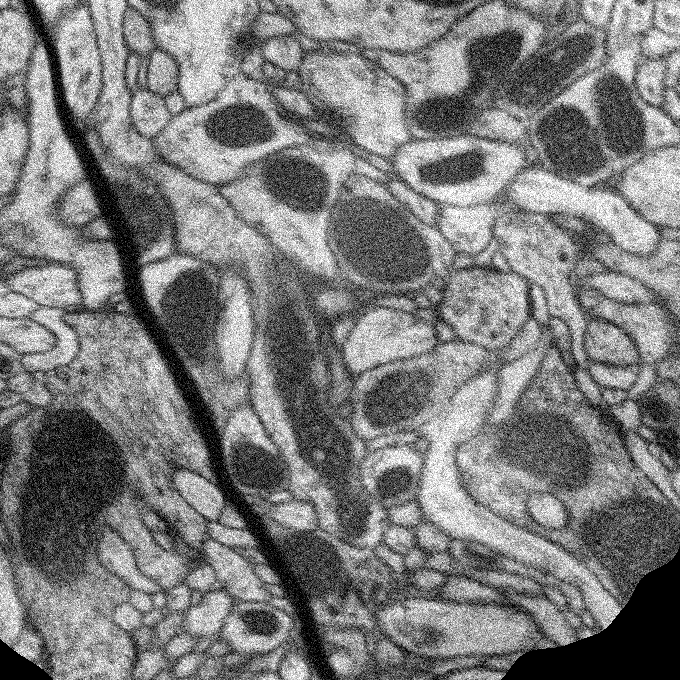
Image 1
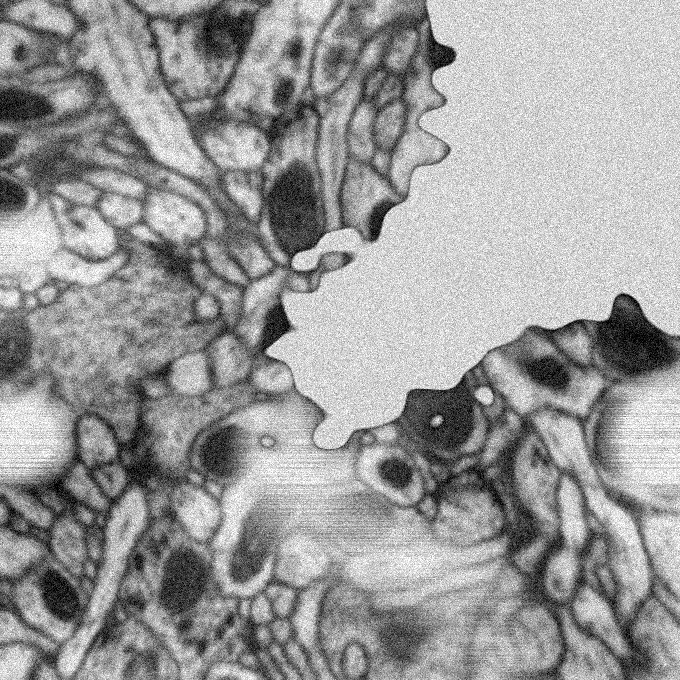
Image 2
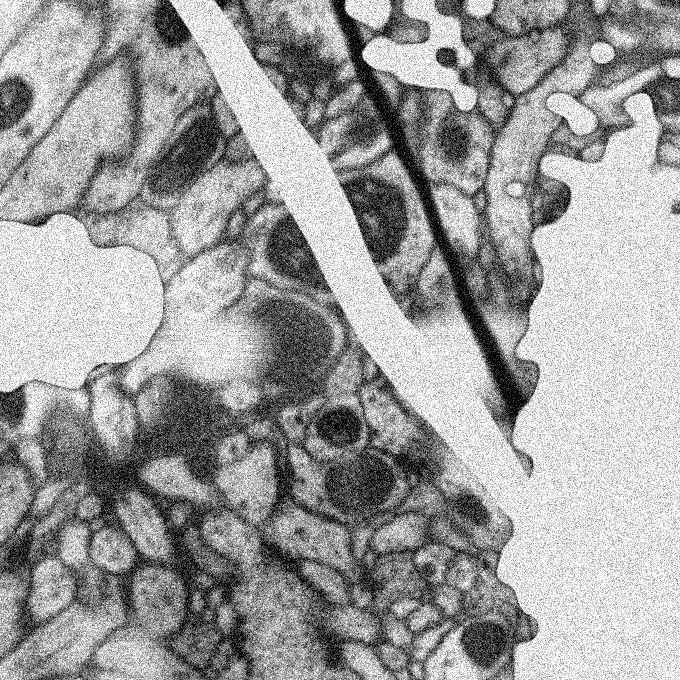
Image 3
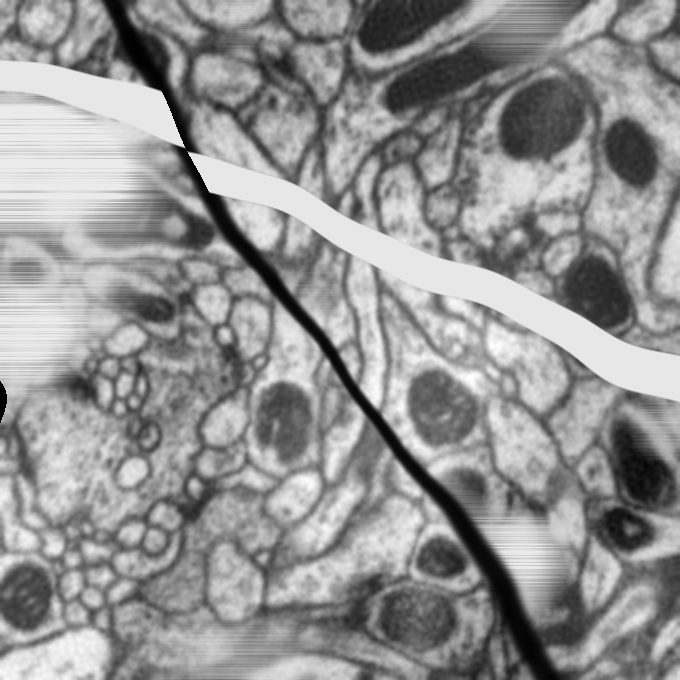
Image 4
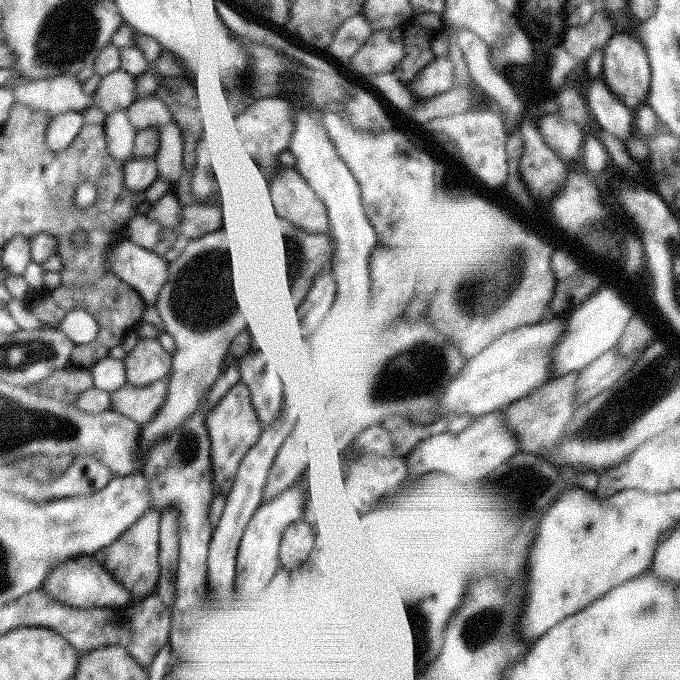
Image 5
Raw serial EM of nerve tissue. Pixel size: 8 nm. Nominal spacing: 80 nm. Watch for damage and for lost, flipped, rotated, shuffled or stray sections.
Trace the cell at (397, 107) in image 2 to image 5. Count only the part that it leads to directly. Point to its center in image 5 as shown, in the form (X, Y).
(295, 543)

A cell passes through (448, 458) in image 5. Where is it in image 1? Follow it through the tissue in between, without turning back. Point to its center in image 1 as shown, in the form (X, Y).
(355, 89)

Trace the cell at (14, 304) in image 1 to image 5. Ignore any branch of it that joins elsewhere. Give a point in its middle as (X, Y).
(109, 373)

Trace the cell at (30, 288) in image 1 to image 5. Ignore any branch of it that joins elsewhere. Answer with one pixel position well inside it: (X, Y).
(149, 359)

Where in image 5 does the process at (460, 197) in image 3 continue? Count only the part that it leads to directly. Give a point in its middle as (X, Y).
(258, 372)

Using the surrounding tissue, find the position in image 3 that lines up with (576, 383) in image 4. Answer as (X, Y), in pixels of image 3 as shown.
(170, 216)

